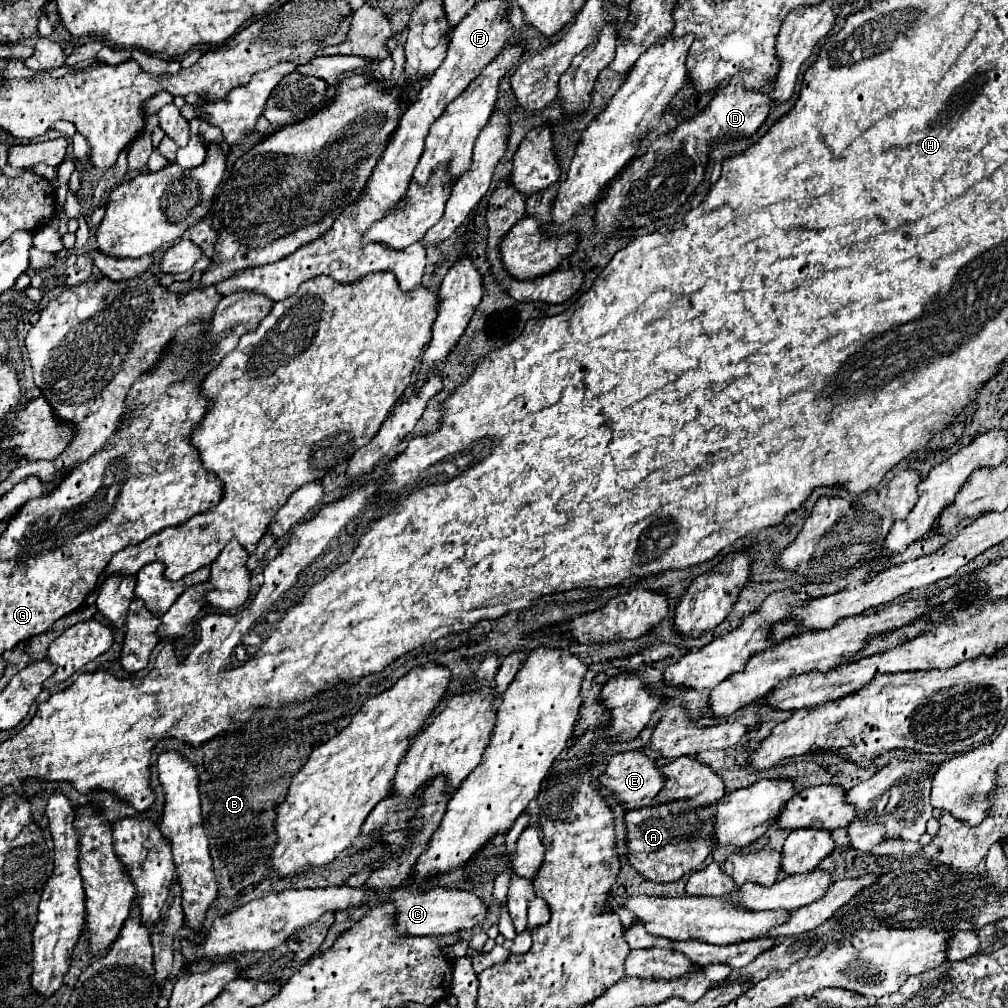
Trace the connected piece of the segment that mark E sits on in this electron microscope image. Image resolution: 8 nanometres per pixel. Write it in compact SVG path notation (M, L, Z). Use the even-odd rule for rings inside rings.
M639 749L639 751L627 751L627 753L613 755L607 765L607 771L599 777L599 781L603 785L607 785L611 789L611 793L617 797L617 801L625 807L625 811L629 811L635 807L649 805L667 779L663 775L663 767L657 765L655 759L649 759L643 749Z

